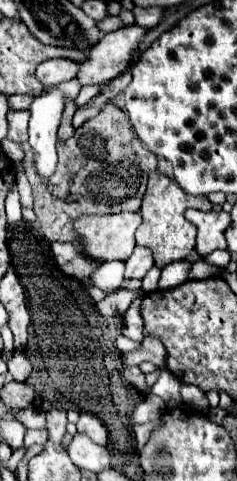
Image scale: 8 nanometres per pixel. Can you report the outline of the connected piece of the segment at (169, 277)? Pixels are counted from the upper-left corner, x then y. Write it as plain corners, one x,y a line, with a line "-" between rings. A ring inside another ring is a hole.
186,260
170,262
168,266
164,266
162,268
162,276
160,276
160,290
174,288
176,284
186,282
188,280
188,276
186,276
188,268
190,268
190,262
186,262

